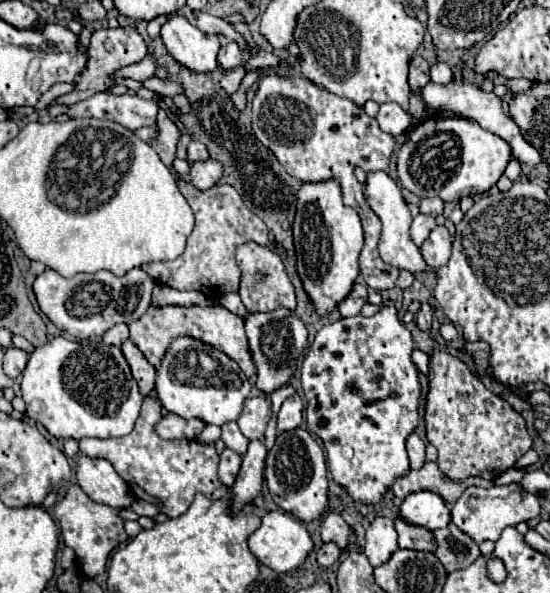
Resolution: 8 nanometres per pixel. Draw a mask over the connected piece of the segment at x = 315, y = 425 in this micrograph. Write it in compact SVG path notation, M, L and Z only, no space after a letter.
M384 301L380 311L372 317L342 317L340 321L322 327L302 365L308 429L324 441L334 481L346 487L348 495L356 501L378 503L388 485L410 469L404 443L418 423L420 397L418 371L410 361L412 347L412 335L400 323L394 303Z

